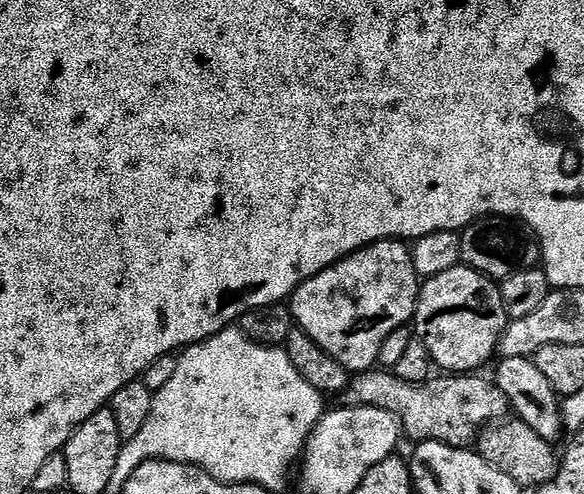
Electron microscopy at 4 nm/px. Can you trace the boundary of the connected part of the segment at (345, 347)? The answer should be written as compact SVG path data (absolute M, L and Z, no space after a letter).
M379 241L298 285L289 298L291 319L321 351L337 359L348 374L365 373L376 368L381 343L393 331L412 324L420 288L411 249L401 241Z

